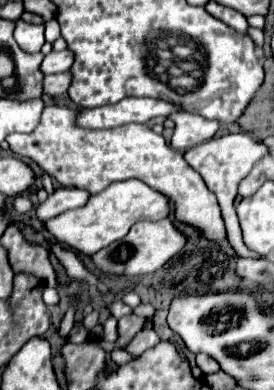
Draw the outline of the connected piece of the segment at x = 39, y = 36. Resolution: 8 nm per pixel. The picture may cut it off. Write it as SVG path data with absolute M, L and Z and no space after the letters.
M22 20L16 22L16 42L24 52L40 52L44 40L44 26L36 24L26 24Z

